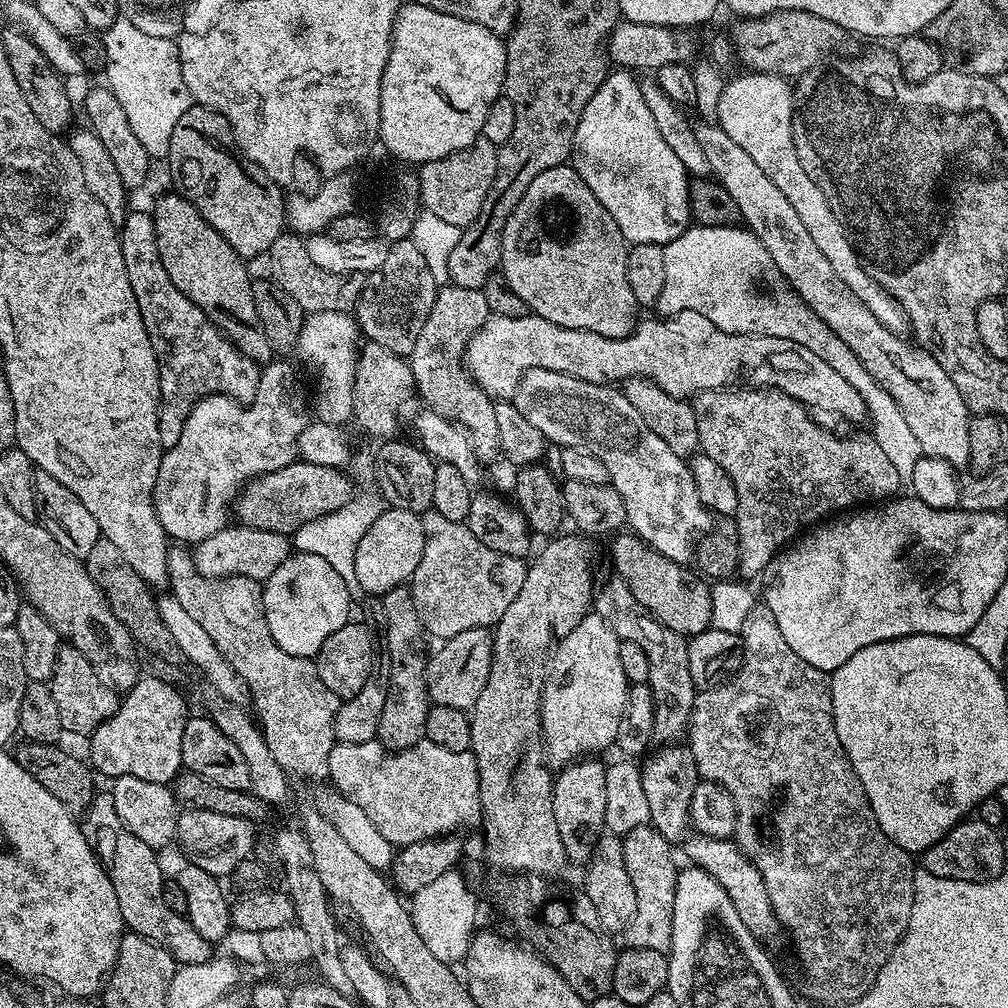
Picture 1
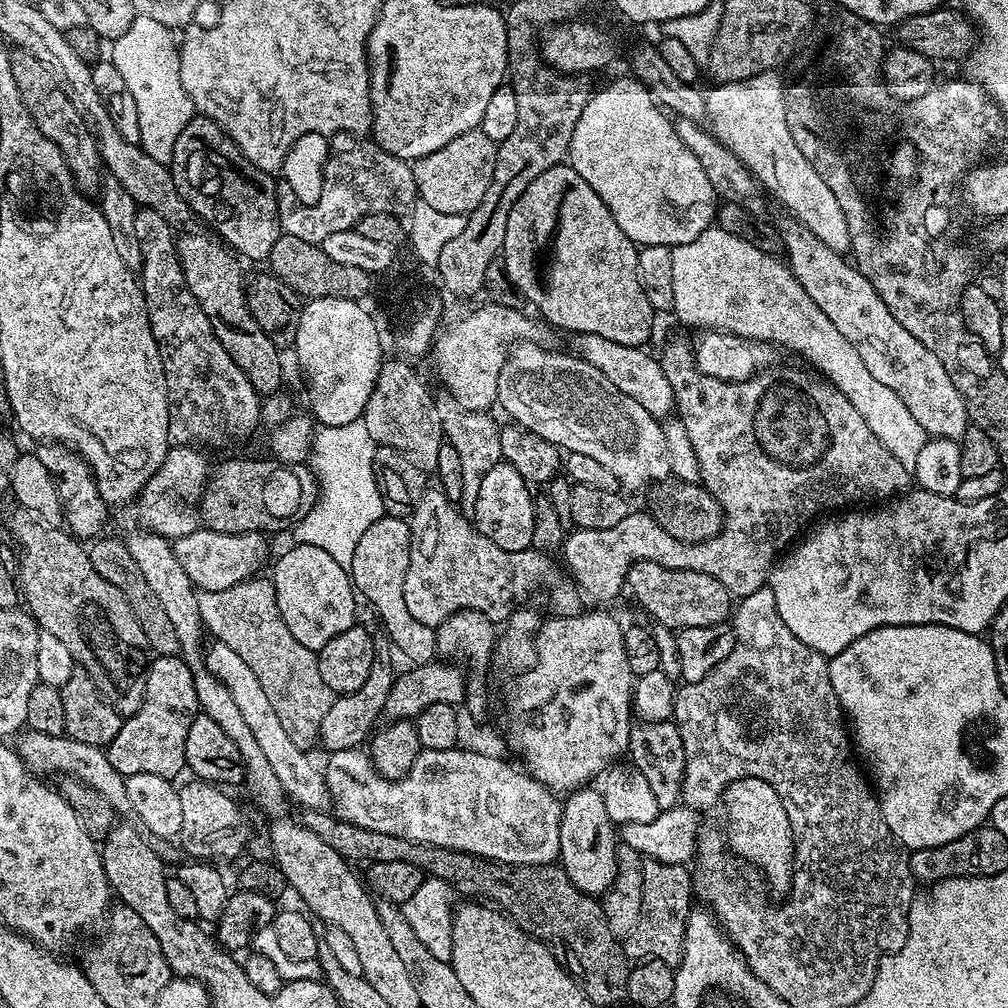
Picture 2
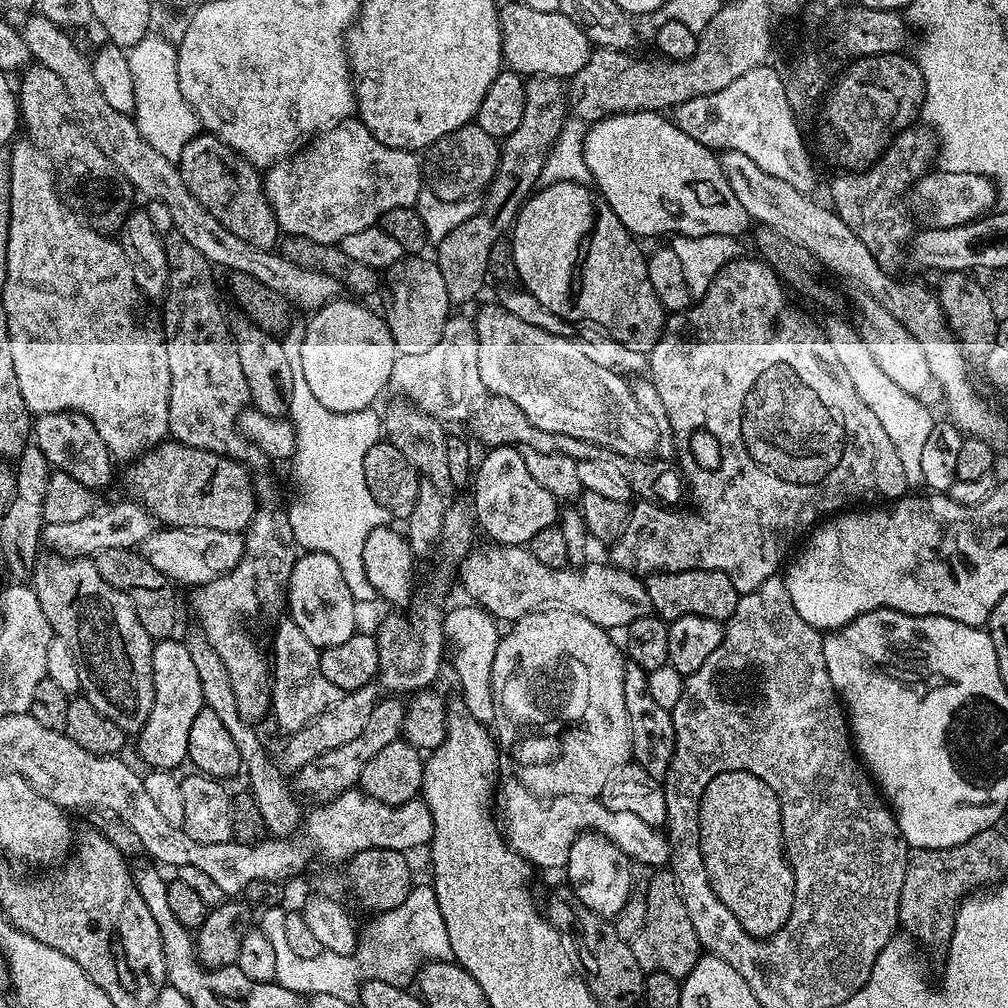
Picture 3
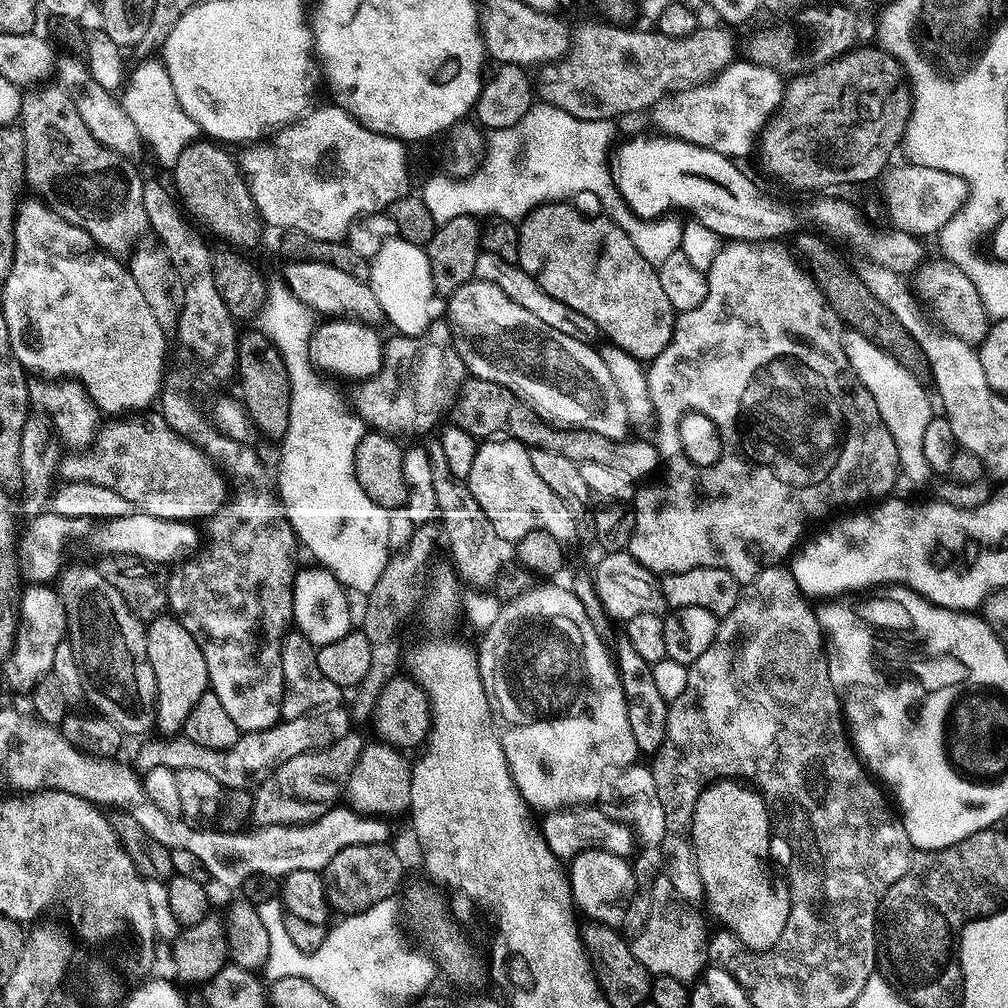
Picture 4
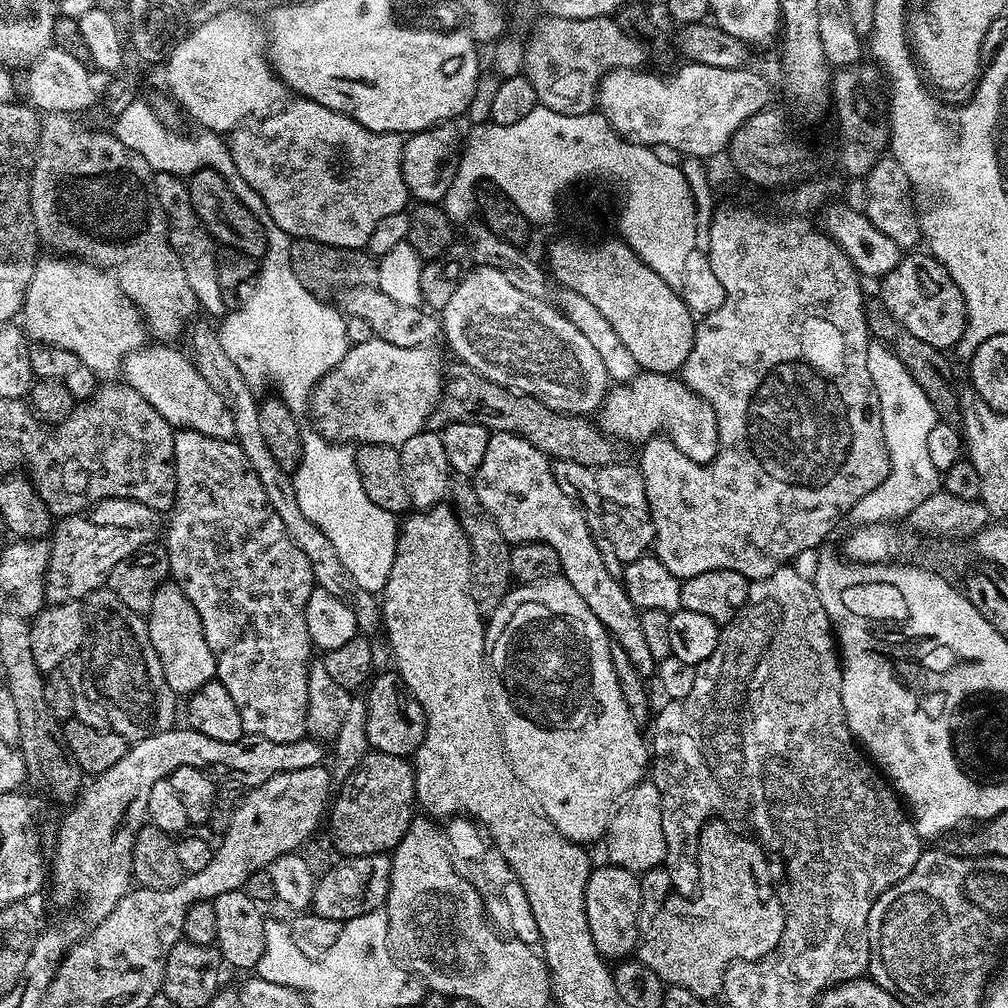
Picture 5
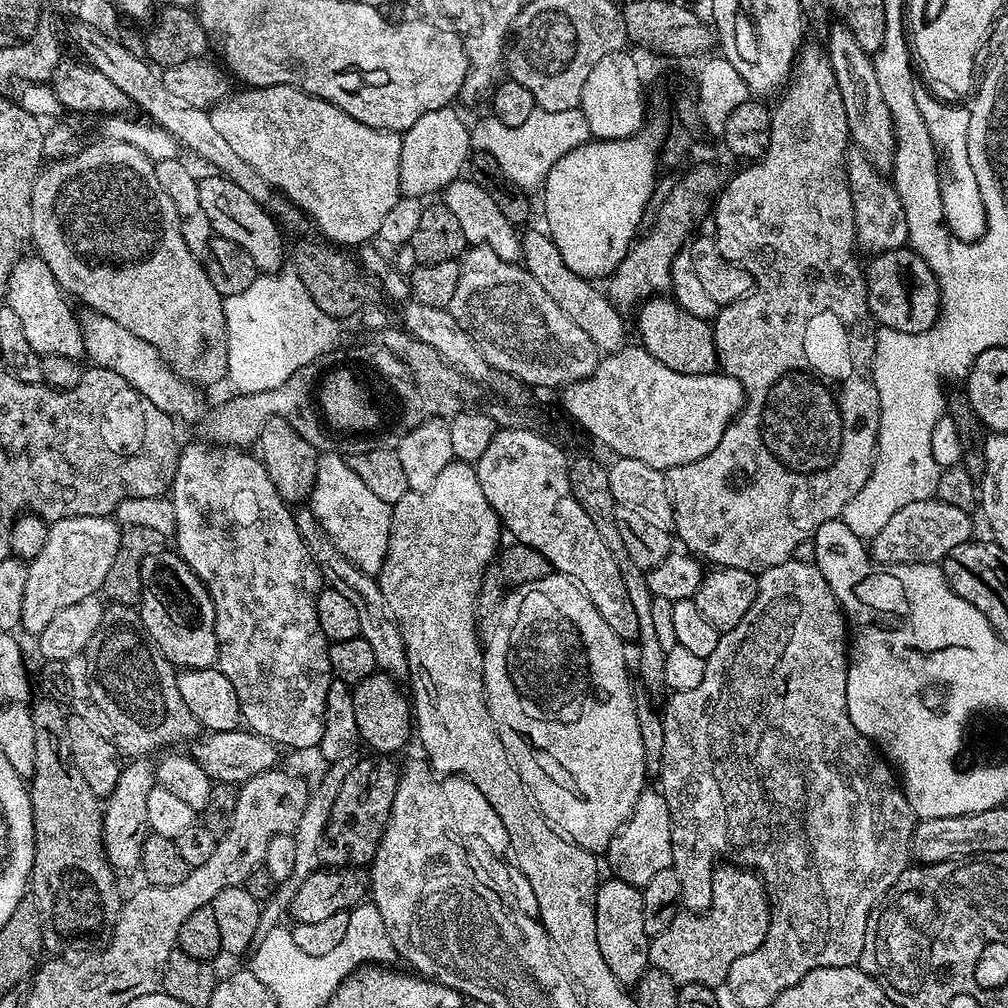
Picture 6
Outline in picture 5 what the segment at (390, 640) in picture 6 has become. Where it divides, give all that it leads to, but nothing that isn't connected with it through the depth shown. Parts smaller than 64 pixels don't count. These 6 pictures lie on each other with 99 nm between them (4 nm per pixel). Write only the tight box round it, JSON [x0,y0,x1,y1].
[190,322,382,634]

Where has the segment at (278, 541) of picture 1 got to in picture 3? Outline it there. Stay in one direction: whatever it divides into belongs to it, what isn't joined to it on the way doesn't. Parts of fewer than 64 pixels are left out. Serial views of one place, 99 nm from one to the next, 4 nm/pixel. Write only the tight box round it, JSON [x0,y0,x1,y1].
[142,526,244,586]

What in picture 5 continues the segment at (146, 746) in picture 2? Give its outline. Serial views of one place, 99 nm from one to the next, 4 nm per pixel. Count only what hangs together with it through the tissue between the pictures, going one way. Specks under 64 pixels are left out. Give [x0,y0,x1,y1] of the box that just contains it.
[146,582,216,698]

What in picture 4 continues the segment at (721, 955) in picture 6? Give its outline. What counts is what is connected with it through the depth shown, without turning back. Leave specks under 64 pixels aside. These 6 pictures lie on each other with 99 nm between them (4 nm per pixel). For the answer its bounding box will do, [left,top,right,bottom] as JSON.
[631,781,789,984]

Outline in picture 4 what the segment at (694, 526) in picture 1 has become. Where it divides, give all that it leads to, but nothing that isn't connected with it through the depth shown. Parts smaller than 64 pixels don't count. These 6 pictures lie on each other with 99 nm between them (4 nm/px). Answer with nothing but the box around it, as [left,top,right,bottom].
[446,278,630,440]

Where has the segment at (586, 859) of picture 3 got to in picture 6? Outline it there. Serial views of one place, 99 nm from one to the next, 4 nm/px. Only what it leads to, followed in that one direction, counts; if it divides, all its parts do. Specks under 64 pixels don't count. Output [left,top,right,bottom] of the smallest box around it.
[596,878,650,986]

